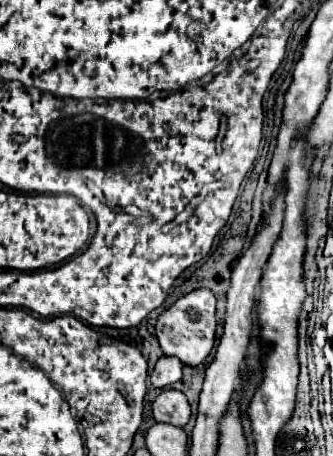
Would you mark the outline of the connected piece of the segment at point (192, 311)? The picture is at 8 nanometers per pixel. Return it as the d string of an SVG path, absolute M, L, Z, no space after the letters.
M197 288L185 296L181 296L171 308L159 314L157 324L155 324L155 334L159 338L161 350L167 356L177 356L183 364L197 366L201 364L215 342L215 296L209 288Z

